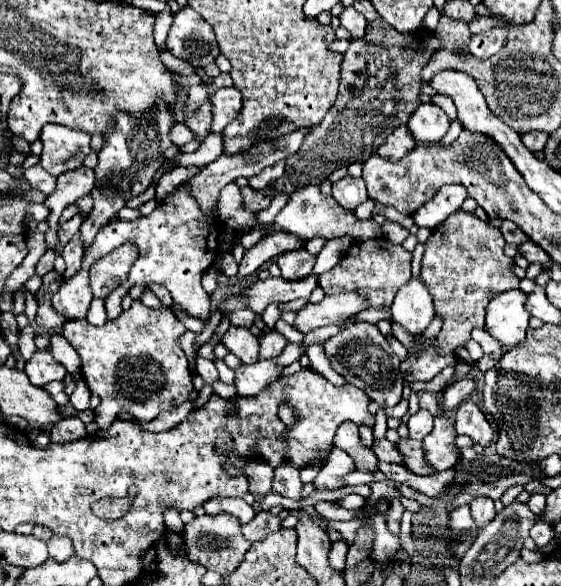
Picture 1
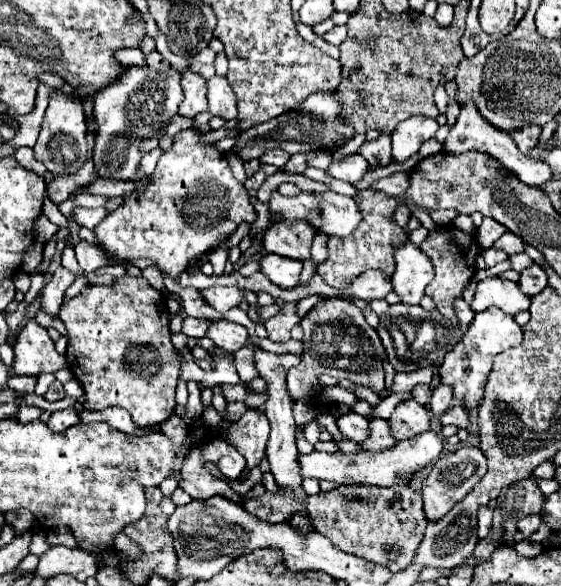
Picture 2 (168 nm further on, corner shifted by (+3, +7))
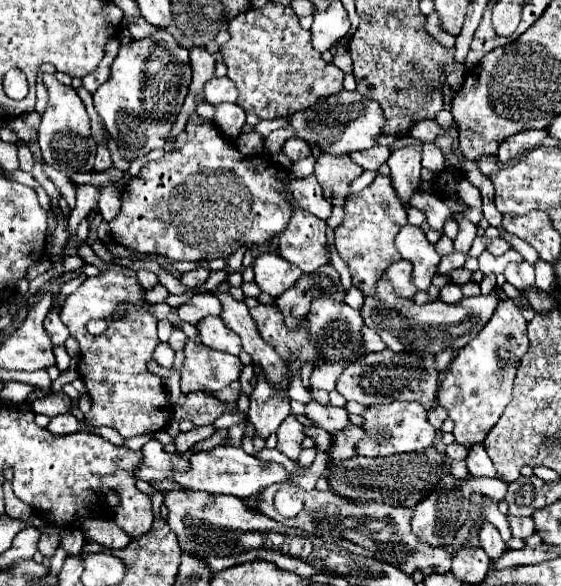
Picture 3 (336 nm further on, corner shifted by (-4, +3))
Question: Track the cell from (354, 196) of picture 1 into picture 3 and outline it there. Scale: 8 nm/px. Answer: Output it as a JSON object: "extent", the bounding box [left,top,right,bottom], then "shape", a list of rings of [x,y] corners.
{"extent":[315,155,363,205],"shape":[[[321,155],[315,163],[315,177],[323,187],[323,195],[331,205],[341,205],[347,199],[349,185],[363,173],[351,157],[327,157]]]}

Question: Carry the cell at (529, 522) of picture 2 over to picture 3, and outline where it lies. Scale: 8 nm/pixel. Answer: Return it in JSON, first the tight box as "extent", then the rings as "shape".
{"extent":[509,517,535,539],"shape":[[[531,517],[509,519],[509,525],[511,525],[511,531],[513,531],[513,537],[519,537],[519,539],[527,539],[535,533],[535,521]]]}

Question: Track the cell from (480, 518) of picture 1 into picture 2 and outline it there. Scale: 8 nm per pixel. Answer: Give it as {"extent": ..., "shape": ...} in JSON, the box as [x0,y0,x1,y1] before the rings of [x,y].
{"extent":[478,507,492,539],"shape":[[[480,507],[478,509],[478,537],[484,539],[492,529],[492,509]]]}

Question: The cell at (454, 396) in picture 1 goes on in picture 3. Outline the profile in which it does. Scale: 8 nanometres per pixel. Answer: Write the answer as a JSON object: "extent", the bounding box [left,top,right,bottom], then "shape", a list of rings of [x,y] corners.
{"extent":[429,405,447,429],"shape":[[[437,405],[435,409],[431,409],[429,411],[429,421],[431,421],[431,425],[435,427],[435,429],[441,429],[441,423],[447,419],[447,411],[441,407],[441,405]]]}

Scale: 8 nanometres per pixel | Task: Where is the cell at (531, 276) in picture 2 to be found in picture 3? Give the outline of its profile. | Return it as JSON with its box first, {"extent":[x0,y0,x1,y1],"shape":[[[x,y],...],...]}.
{"extent":[505,263,535,291],"shape":[[[521,263],[521,265],[509,265],[505,269],[505,279],[517,287],[519,291],[525,291],[529,287],[535,285],[535,267],[529,263]]]}

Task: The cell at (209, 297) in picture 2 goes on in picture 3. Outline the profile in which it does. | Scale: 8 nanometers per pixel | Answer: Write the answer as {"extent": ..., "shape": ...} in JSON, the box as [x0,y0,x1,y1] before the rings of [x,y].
{"extent":[177,293,223,325],"shape":[[[197,293],[185,305],[181,305],[177,309],[179,319],[187,321],[191,325],[197,325],[207,315],[217,315],[219,317],[221,313],[223,313],[223,305],[221,305],[219,297],[213,297],[211,293]]]}

